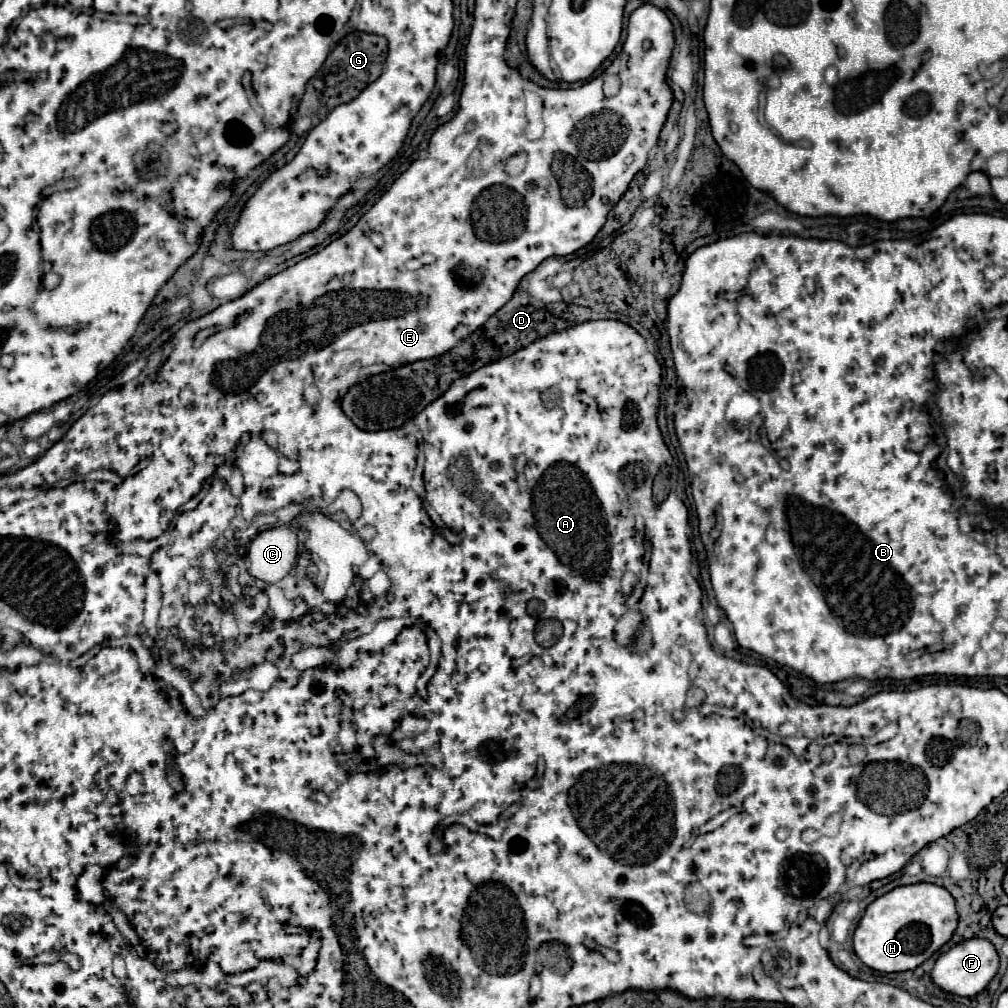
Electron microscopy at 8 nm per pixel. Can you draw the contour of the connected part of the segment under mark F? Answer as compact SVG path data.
M974 937L974 939L966 939L958 945L954 945L950 951L942 953L934 965L932 979L946 993L954 993L960 997L974 997L976 993L986 989L986 985L996 975L998 965L1000 965L1000 957L998 957L996 947L984 937Z

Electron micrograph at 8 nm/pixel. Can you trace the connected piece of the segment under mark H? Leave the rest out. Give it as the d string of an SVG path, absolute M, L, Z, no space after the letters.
M932 883L902 885L868 905L854 931L854 951L862 963L882 973L916 969L952 939L956 925L956 901L944 887Z

